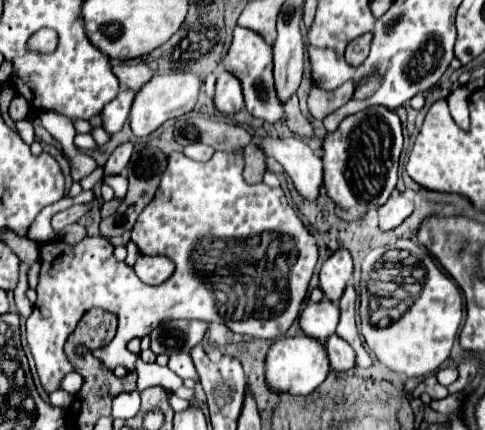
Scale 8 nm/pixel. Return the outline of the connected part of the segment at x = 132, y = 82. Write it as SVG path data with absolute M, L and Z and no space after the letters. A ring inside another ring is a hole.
M120 64L120 66L112 66L112 72L120 80L122 88L128 88L134 92L140 90L154 76L154 72L146 64L134 64L134 66Z

